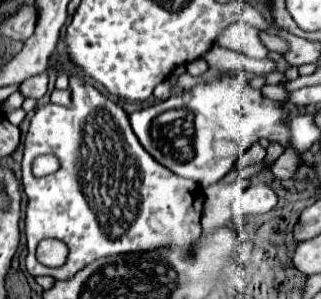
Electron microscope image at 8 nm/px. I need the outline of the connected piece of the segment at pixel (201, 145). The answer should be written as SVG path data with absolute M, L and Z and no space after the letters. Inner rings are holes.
M241 71L239 75L221 75L197 83L177 97L131 113L129 119L139 143L155 161L179 177L193 179L199 185L211 185L225 177L235 167L235 159L259 139L289 147L289 113L291 111L285 105L271 101L263 97L261 91L253 89ZM165 111L175 111L177 117L169 123L159 123L157 117Z

